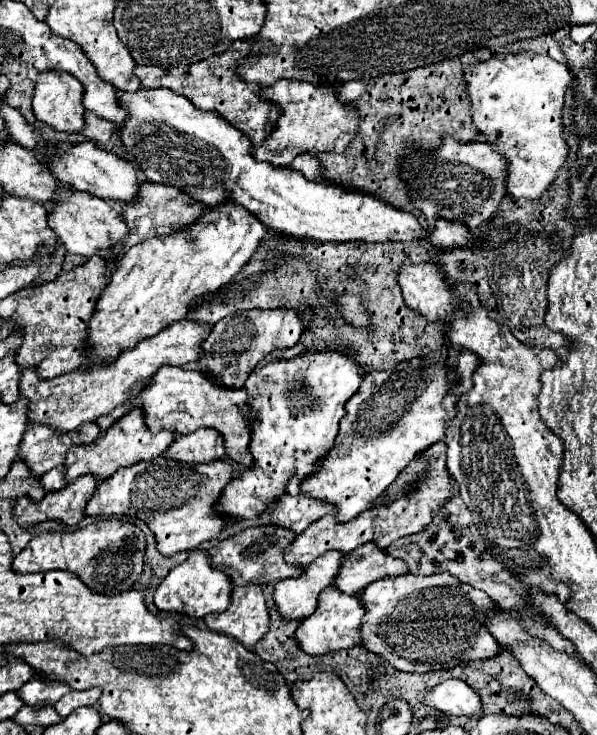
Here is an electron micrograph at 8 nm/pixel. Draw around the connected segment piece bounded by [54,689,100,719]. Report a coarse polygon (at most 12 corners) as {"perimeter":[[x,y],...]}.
{"perimeter":[[100,689],[70,691],[54,709],[66,719],[78,707],[96,707]]}

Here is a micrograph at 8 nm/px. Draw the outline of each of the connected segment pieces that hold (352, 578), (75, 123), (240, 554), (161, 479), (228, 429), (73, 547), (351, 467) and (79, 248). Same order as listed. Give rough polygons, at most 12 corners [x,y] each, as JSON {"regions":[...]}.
{"regions":[[[376,543],[342,557],[334,587],[356,595],[372,581],[408,573]],[[38,73],[32,107],[54,131],[84,127],[82,83]],[[248,527],[208,549],[234,585],[302,573],[284,561],[294,533]],[[156,457],[104,479],[84,511],[142,519],[162,555],[196,549],[226,521],[220,459]],[[160,367],[132,403],[96,419],[100,435],[142,407],[152,431],[224,437],[226,455],[250,467],[246,389],[200,371]],[[128,519],[36,535],[16,573],[70,571],[90,591],[130,591],[146,539]],[[478,357],[364,375],[300,483],[348,523],[440,441]],[[70,187],[48,223],[66,251],[92,259],[124,243],[128,225],[104,199]]]}

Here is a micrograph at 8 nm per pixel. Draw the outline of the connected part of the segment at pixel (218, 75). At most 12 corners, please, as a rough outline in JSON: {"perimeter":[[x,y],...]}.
{"perimeter":[[236,41],[194,65],[136,65],[144,89],[166,87],[218,111],[256,147],[280,109],[236,75],[268,43]]}

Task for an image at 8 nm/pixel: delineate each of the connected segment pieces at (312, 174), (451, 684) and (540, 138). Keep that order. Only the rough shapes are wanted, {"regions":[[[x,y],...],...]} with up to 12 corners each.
{"regions":[[[298,155],[292,169],[310,181],[320,181],[322,169],[316,155]],[[460,679],[432,687],[422,703],[446,715],[480,715],[480,697]],[[522,51],[462,73],[474,127],[540,199],[568,155],[568,67]]]}

